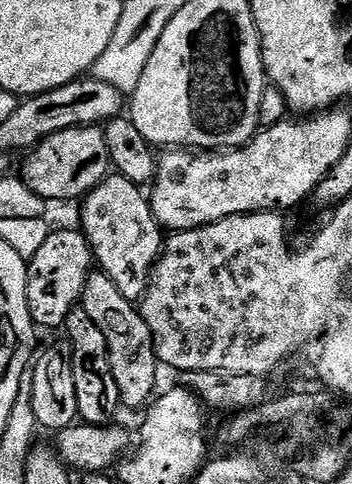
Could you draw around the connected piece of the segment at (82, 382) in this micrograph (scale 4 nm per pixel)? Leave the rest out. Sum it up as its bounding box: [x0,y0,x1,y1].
[63,306,121,426]

